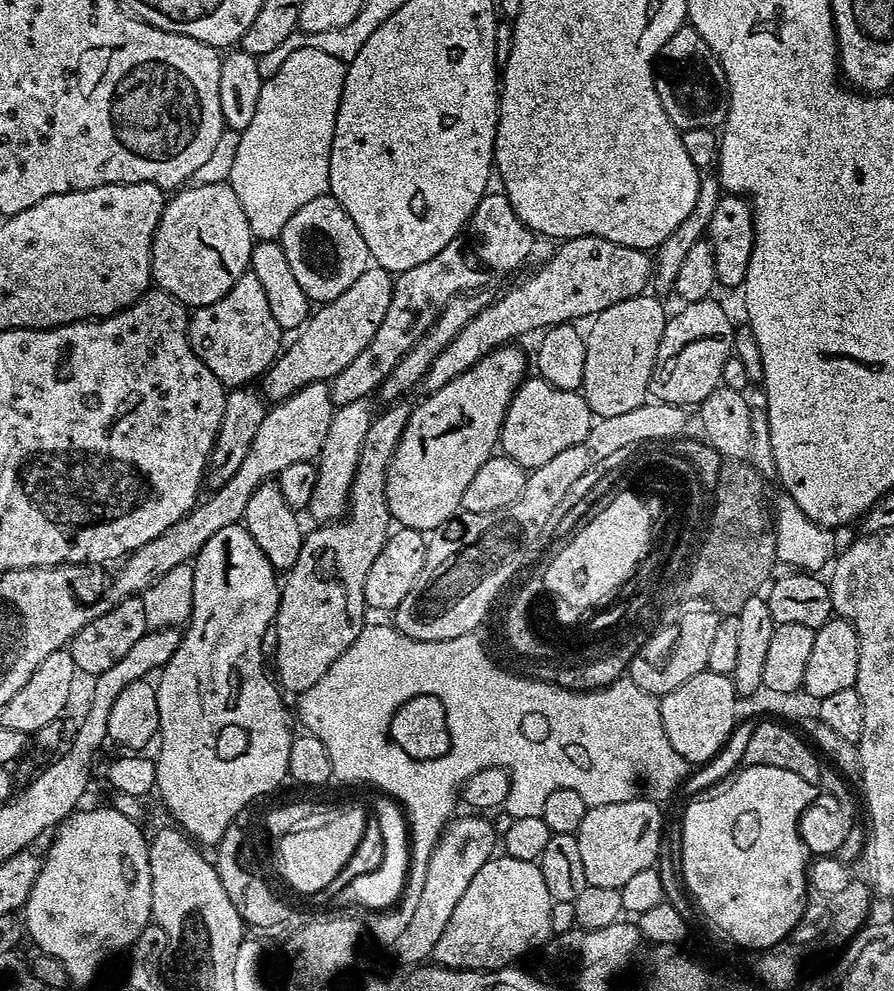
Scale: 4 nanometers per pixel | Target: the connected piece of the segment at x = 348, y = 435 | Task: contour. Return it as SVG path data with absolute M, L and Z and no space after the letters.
M368 397L350 402L342 408L336 408L332 413L330 434L326 436L326 442L318 457L316 469L318 470L318 482L314 485L314 495L306 509L316 519L320 526L331 524L344 519L352 498L352 484L356 480L357 466L360 462L362 443L366 440L366 434L372 425L374 415L377 413L375 399Z

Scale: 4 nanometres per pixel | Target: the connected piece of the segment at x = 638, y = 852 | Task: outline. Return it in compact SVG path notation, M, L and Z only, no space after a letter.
M641 798L591 806L582 826L574 833L588 886L621 888L633 874L653 867L660 852L660 835L664 832L664 816L655 799Z

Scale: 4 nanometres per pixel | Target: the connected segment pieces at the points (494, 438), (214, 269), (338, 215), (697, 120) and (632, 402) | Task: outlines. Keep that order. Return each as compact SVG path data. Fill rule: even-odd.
M520 346L496 348L488 356L439 389L427 395L417 409L414 408L404 427L404 434L396 448L392 464L388 467L388 508L392 511L393 521L401 528L413 528L425 534L435 533L444 527L461 511L466 488L474 482L478 470L497 451L500 443L500 431L508 414L508 407L521 384L526 379L524 371L530 364L524 361L524 352Z
M227 182L206 186L195 184L177 191L173 196L176 197L165 203L152 239L152 278L155 287L173 296L189 310L216 304L234 286L234 282L249 271L254 243L250 222L246 222L246 214L242 214L238 194L234 194L231 184Z
M331 194L306 202L306 206L282 226L278 242L286 254L286 262L290 262L294 278L298 278L298 286L302 286L312 302L327 302L346 294L370 267L368 247L362 234L358 234L358 226L354 226L350 214L342 210Z
M685 26L662 46L656 65L656 89L662 98L662 110L681 133L699 128L719 129L728 116L728 79L702 34Z
M641 294L634 298L626 298L606 310L602 310L591 321L592 329L586 332L586 374L582 395L590 406L593 417L605 420L618 418L618 414L627 414L630 410L638 410L649 399L652 378L656 370L658 346L662 342L662 334L668 325L669 313L655 300L655 295Z

